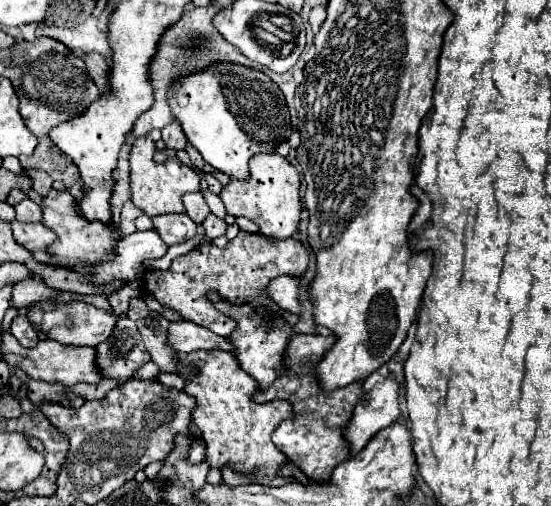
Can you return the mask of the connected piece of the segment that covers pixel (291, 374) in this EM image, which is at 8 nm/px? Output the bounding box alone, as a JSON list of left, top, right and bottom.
[255,335,365,483]

